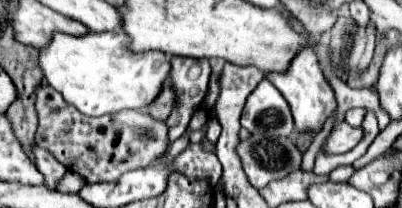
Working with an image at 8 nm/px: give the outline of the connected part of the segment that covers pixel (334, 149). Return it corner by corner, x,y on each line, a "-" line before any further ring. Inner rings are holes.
340,122
332,128
330,136
326,138
326,142
322,146
322,152
324,154
344,154
344,152
352,150
360,142
362,136
364,136
362,128
354,128
346,122

